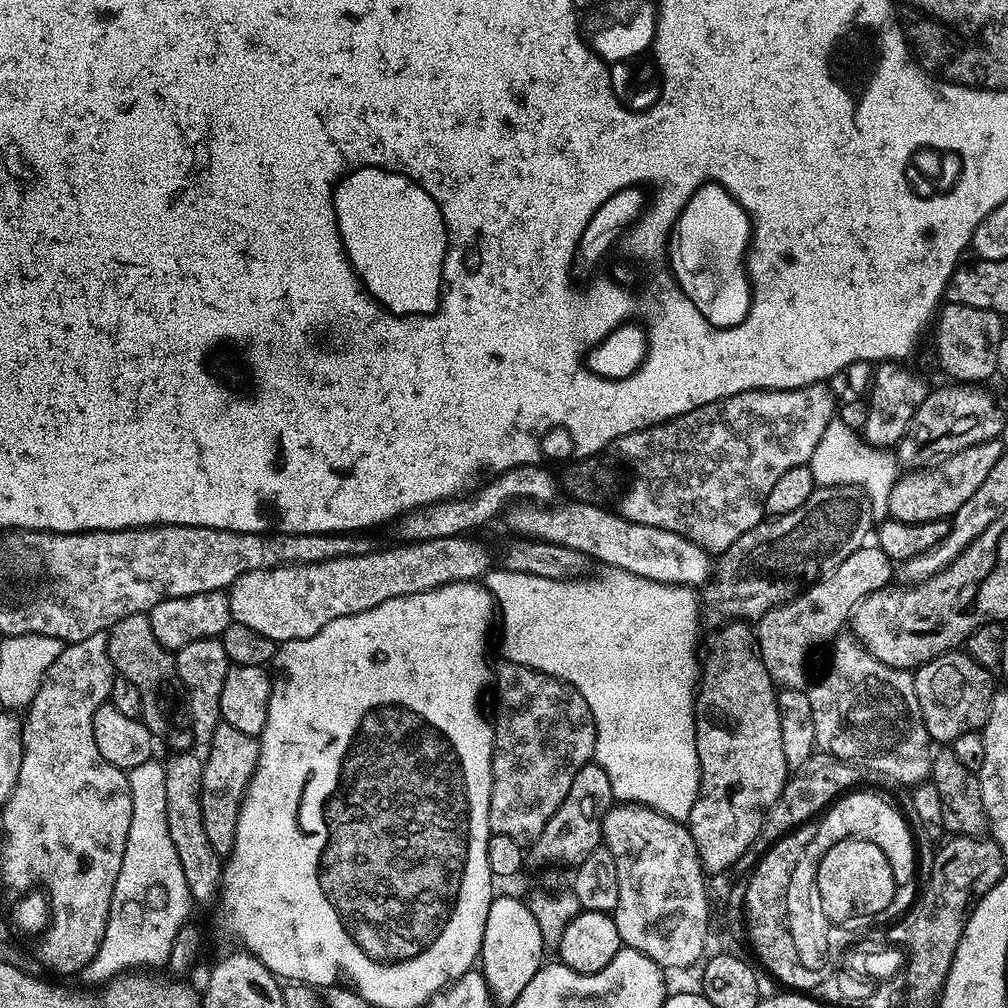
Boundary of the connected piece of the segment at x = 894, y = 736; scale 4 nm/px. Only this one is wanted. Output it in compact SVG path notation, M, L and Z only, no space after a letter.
M844 634L835 641L836 653L828 664L828 673L807 689L810 710L814 714L816 747L861 770L869 768L880 776L889 776L900 784L923 784L932 775L933 745L928 738L922 706L918 706L916 681L911 671L891 668L861 648L851 635Z

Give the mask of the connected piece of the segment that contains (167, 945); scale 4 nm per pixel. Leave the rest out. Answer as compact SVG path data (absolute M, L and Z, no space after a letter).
M153 758L142 762L142 766L134 766L127 769L128 781L130 782L130 798L132 799L132 813L130 814L130 834L126 834L126 850L122 854L122 870L118 870L118 882L114 882L114 894L110 902L110 914L106 922L106 934L102 938L102 946L98 946L98 954L85 966L83 975L89 976L92 980L103 981L117 974L123 973L139 966L152 966L148 964L163 965L168 959L170 950L174 946L174 938L178 930L189 919L188 904L190 905L190 893L186 874L182 874L182 862L178 862L178 850L174 850L174 841L170 838L170 830L166 826L166 774L164 773L163 763L159 759Z

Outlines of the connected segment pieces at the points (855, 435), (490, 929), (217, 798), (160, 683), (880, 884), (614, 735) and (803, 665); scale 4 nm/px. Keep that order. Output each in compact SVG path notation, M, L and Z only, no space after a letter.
M839 418L832 419L830 426L826 426L818 446L814 446L810 467L814 474L814 482L818 486L829 488L841 484L860 488L876 514L887 513L890 490L902 472L901 465L889 449L869 444L860 432L850 430L850 426L843 424Z
M497 895L490 906L490 914L486 914L486 930L478 961L479 971L483 972L484 980L488 983L488 993L497 1005L511 1006L518 998L518 994L526 990L530 978L534 978L536 971L545 963L544 951L546 951L546 945L542 938L542 930L538 930L538 922L528 909L527 903L523 899L520 901L516 896Z
M223 722L217 724L211 745L204 756L200 805L206 838L210 838L210 846L214 846L214 850L221 858L227 857L236 841L240 803L244 800L244 792L248 788L259 757L260 741L257 737L242 734L242 730Z
M139 612L130 618L122 618L113 628L109 628L108 653L112 667L119 675L125 676L142 694L142 719L144 725L153 734L160 734L168 728L168 719L172 716L172 696L168 687L177 679L176 658L169 649L164 648L154 638L150 622L145 613Z
M843 840L822 858L817 868L816 899L820 901L822 914L833 925L844 924L847 920L856 920L859 916L876 918L885 910L894 898L896 883L886 862L886 854L874 846L874 842L865 840Z
M503 566L493 567L491 570L484 573L482 583L489 592L492 593L492 599L498 605L498 616L504 619L504 660L509 660L515 664L521 664L527 668L533 668L539 672L545 672L548 676L554 676L557 680L563 680L566 684L571 684L573 688L578 690L578 694L582 694L582 698L586 698L586 706L590 706L590 714L596 723L596 755L594 757L595 763L602 766L602 770L606 770L606 774L610 778L610 786L612 787L613 797L620 802L631 802L633 804L643 804L645 808L652 808L655 812L666 814L671 820L678 820L681 822L687 821L690 810L694 806L694 802L700 797L700 759L696 753L696 694L698 688L698 681L702 671L701 661L696 660L696 600L698 604L698 596L696 596L691 587L687 584L663 584L656 582L650 578L644 578L638 574L630 574L621 568L605 567L601 576L592 576L589 580L587 578L575 578L573 580L551 580L550 578L538 578L534 574L518 574L511 572L509 568Z
M866 544L846 558L832 575L821 577L787 604L772 608L756 624L760 660L779 689L805 689L814 650L829 644L847 625L852 609L865 597L887 587L893 580L894 562L875 544Z

